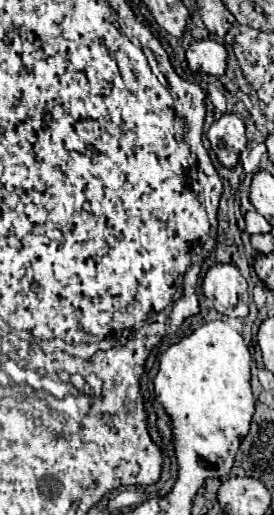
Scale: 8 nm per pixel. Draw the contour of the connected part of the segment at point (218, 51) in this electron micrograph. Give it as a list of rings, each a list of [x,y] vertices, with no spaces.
[[[196,40],[186,50],[188,68],[202,74],[222,76],[226,70],[226,48],[216,40]]]

